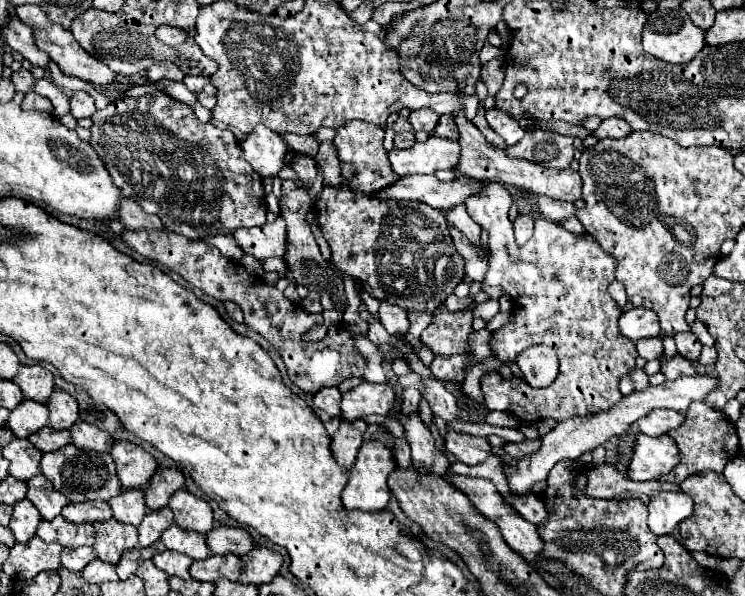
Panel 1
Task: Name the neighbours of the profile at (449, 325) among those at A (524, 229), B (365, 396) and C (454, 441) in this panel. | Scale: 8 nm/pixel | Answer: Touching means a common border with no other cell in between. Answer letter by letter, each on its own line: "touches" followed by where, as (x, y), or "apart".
A: apart
B: apart
C: apart

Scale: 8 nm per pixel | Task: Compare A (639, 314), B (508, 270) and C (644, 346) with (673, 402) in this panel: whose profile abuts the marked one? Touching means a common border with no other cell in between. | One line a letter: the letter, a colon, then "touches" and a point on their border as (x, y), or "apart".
A: apart
B: touches (592, 412)
C: apart

